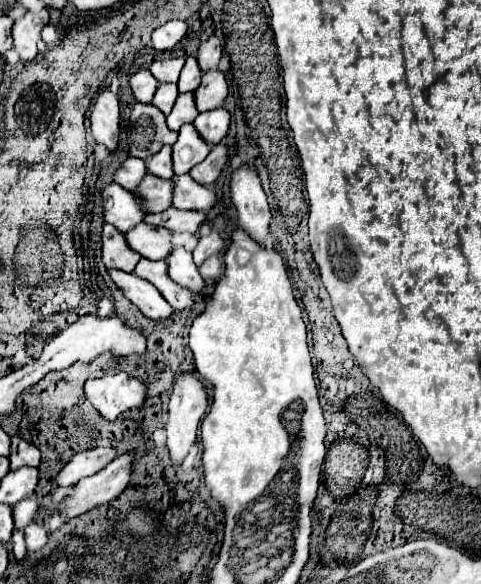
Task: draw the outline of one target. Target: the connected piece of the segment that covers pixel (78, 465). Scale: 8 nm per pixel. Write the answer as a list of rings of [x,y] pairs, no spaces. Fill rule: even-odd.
[[[98,446],[98,448],[78,452],[70,458],[70,462],[58,472],[58,476],[52,482],[58,486],[72,486],[72,484],[76,484],[76,480],[98,472],[112,460],[114,460],[114,448],[110,448],[110,446],[106,446],[106,448]]]

